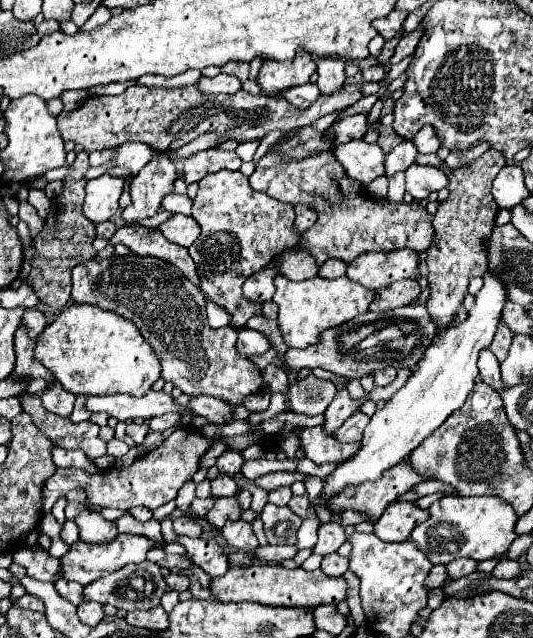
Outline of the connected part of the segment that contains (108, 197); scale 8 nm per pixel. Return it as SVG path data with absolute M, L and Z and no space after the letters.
M102 175L90 179L86 185L86 199L84 199L84 217L92 223L108 221L116 209L118 199L124 189L124 179L114 175Z

